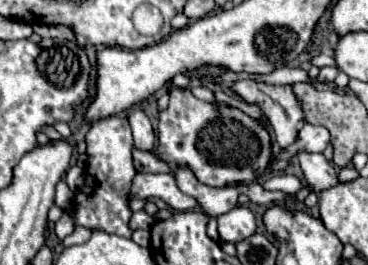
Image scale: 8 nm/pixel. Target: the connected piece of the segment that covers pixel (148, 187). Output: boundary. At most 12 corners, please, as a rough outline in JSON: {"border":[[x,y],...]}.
{"border":[[136,174],[134,198],[162,198],[174,210],[198,202],[178,190],[172,174]]}

